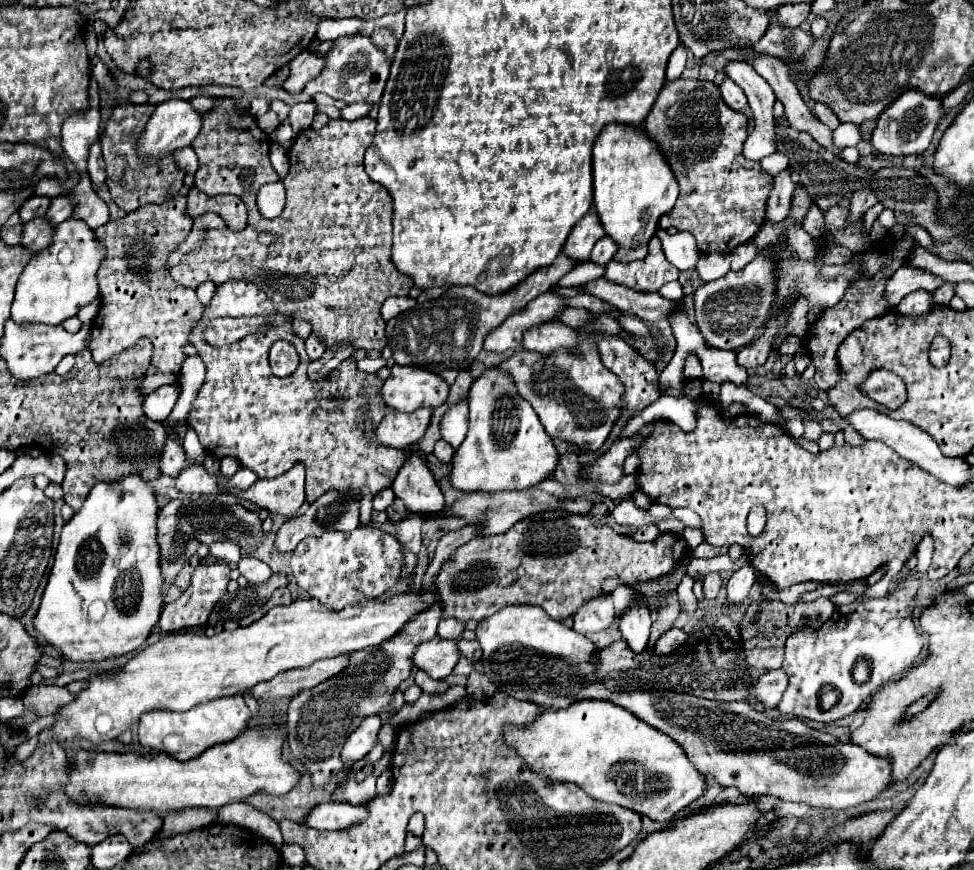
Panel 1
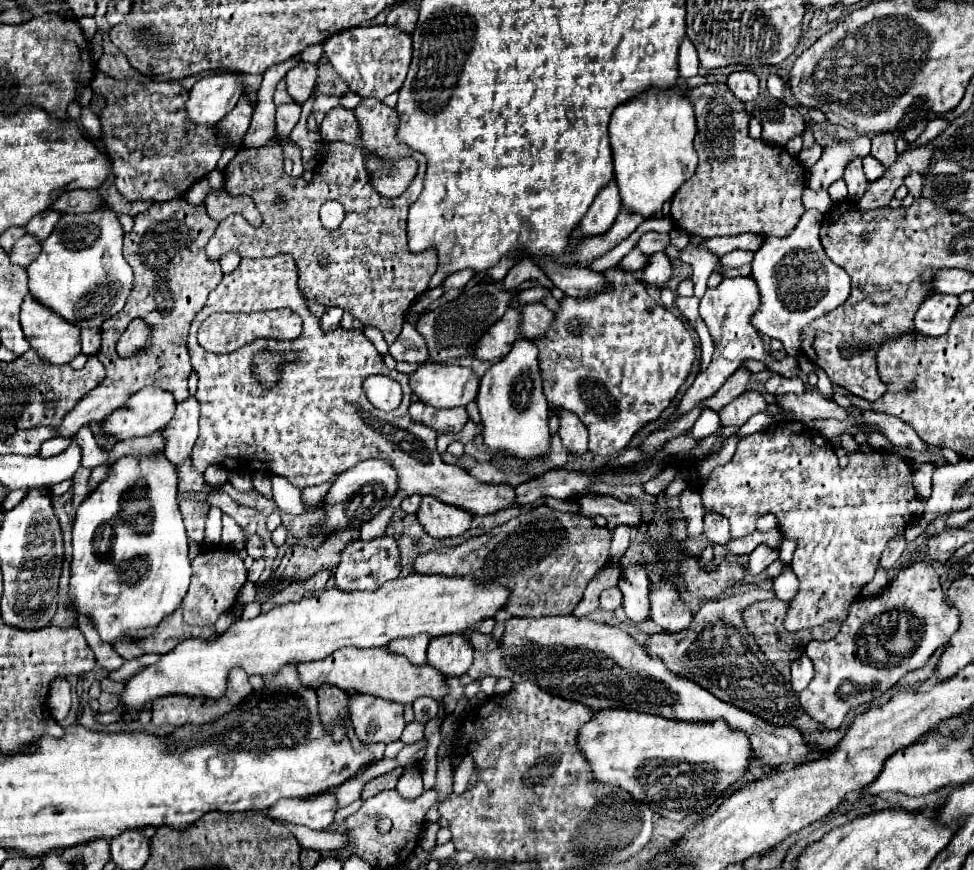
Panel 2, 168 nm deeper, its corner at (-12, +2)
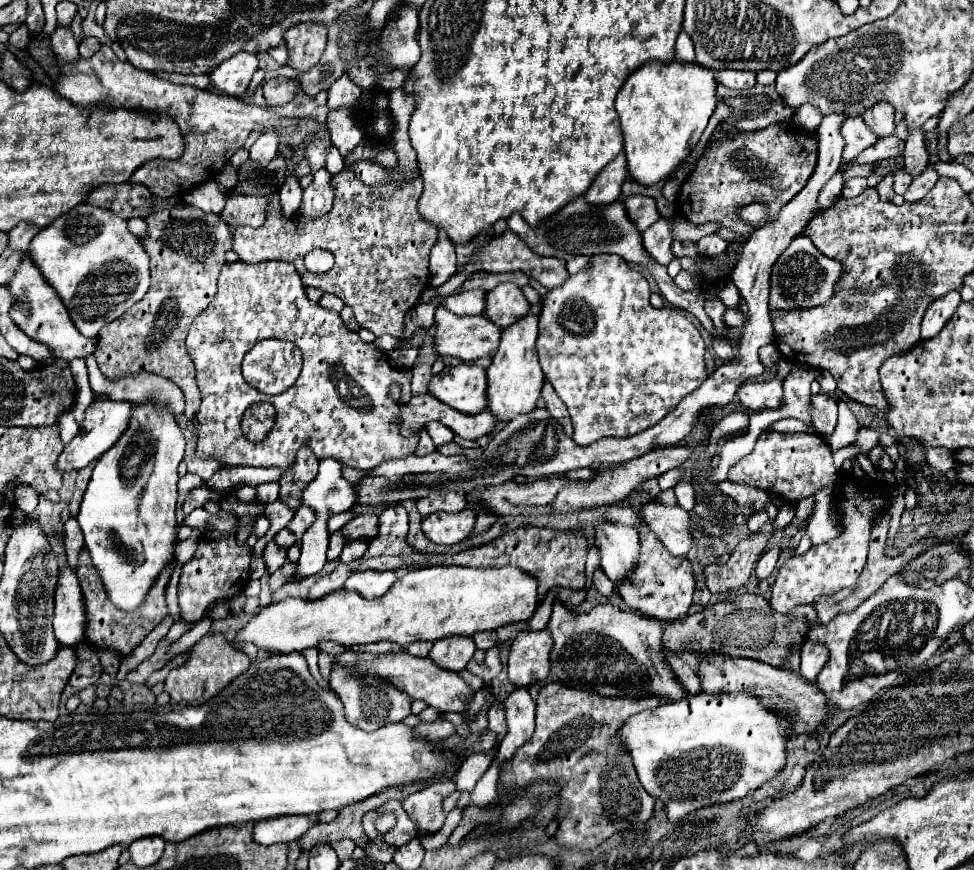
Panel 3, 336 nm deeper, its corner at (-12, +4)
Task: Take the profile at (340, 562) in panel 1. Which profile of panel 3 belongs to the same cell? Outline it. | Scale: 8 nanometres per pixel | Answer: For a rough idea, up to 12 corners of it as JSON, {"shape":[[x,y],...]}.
{"shape":[[352,572],[344,590],[366,598],[384,596],[396,572]]}

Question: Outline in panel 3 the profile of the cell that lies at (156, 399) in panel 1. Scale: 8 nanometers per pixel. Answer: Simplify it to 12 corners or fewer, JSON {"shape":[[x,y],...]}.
{"shape":[[94,400],[56,468],[82,470],[128,428],[132,402]]}

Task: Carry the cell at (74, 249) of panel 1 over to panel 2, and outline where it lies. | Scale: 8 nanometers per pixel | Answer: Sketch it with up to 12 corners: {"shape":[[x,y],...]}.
{"shape":[[114,212],[64,214],[26,268],[34,300],[80,328],[124,308]]}

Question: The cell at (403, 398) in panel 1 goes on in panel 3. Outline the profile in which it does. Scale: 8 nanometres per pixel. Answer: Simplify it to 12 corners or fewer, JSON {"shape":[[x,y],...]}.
{"shape":[[452,366],[430,394],[464,414],[488,408],[486,370]]}

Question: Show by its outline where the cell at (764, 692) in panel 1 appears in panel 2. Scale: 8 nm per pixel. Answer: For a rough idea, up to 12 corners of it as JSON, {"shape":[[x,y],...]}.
{"shape":[[806,654],[792,662],[790,684],[802,692],[814,676]]}

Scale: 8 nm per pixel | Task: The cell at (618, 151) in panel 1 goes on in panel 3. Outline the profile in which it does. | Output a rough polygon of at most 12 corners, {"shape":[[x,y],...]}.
{"shape":[[650,60],[616,96],[628,174],[666,180],[716,108],[716,76]]}

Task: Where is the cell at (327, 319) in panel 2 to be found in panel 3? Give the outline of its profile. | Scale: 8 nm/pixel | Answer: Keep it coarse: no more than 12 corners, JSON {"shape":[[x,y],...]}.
{"shape":[[324,294],[318,304],[326,310],[342,312],[344,302],[332,294]]}

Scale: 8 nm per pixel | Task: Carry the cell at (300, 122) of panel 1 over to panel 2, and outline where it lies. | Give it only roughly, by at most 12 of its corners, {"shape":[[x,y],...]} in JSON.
{"shape":[[300,104],[276,108],[276,136],[288,136],[300,120]]}

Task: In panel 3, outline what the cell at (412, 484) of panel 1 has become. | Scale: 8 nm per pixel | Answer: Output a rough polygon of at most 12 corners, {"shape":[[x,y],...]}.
{"shape":[[472,508],[436,512],[422,530],[436,544],[456,544],[472,534]]}

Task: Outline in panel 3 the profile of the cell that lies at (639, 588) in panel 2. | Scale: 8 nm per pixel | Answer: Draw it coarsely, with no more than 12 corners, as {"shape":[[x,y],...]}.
{"shape":[[618,522],[594,526],[600,566],[612,582],[636,568],[640,542]]}

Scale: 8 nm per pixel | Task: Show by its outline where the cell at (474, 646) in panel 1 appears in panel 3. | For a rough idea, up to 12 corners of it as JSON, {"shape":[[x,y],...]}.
{"shape":[[496,632],[472,636],[476,648],[490,650],[496,644]]}

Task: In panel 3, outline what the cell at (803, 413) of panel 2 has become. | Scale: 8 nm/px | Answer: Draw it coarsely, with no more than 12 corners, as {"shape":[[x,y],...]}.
{"shape":[[781,358],[770,382],[744,382],[736,398],[748,410],[782,406],[793,362]]}

